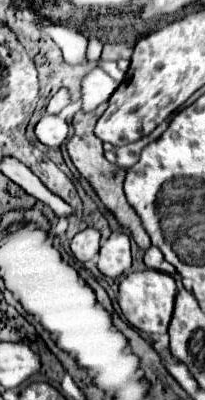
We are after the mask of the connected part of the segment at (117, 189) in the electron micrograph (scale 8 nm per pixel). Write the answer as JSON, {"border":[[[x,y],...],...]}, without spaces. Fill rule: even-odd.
{"border":[[[101,104],[101,106],[99,106],[97,110],[93,110],[93,112],[81,112],[81,110],[79,110],[79,112],[75,114],[75,118],[73,118],[73,128],[75,128],[75,132],[73,132],[73,136],[69,136],[69,140],[67,140],[67,150],[69,150],[69,156],[71,156],[73,164],[77,166],[79,174],[81,174],[83,178],[87,178],[87,182],[95,188],[95,192],[99,194],[101,202],[115,214],[117,222],[119,222],[123,228],[127,228],[127,230],[131,232],[131,236],[133,236],[133,240],[137,242],[137,246],[139,246],[141,250],[147,250],[147,248],[151,246],[149,234],[145,232],[145,228],[143,228],[143,224],[141,224],[137,212],[129,206],[127,198],[125,198],[125,194],[123,194],[125,168],[119,168],[117,164],[111,164],[111,162],[103,156],[103,142],[93,134],[93,128],[95,128],[99,116],[105,112],[105,108],[107,108],[107,104]]]}

